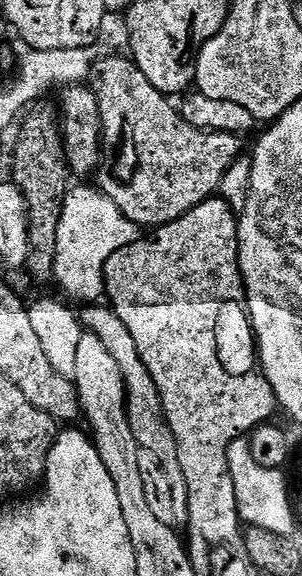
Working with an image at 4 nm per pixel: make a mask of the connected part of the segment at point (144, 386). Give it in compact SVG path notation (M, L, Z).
M99 303L84 306L87 308L82 311L81 319L85 323L91 323L90 330L92 334L100 339L103 347L111 354L118 367L125 396L125 413L127 411L128 415L127 423L134 439L137 441L135 443L140 448L151 451L162 468L169 469L177 464L178 445L175 443L171 431L164 424L159 410L157 389L154 386L154 381L151 379L146 365L139 359L138 347L135 346L135 341L131 338L130 332L127 331L127 327L123 325L123 321L115 315L110 306L103 303L102 305L95 304Z

